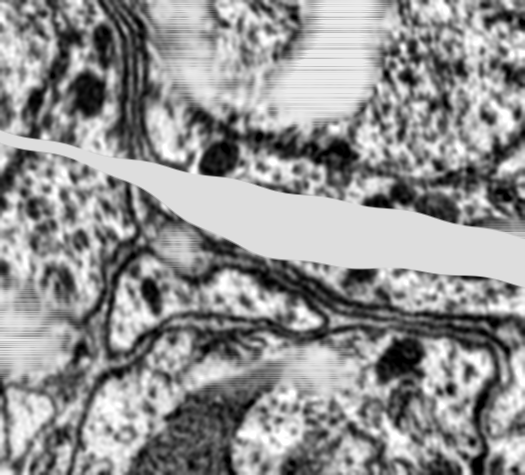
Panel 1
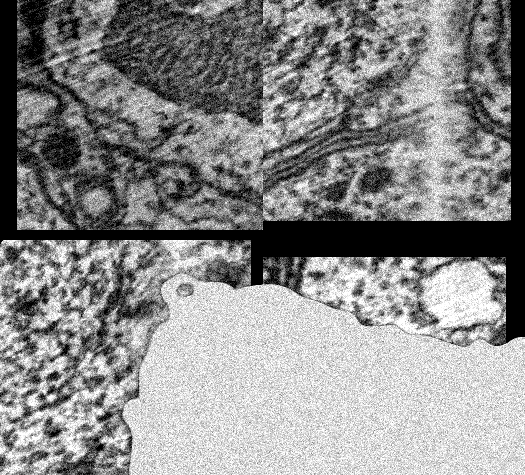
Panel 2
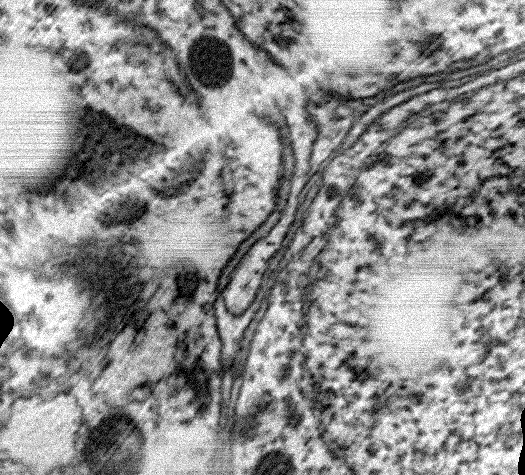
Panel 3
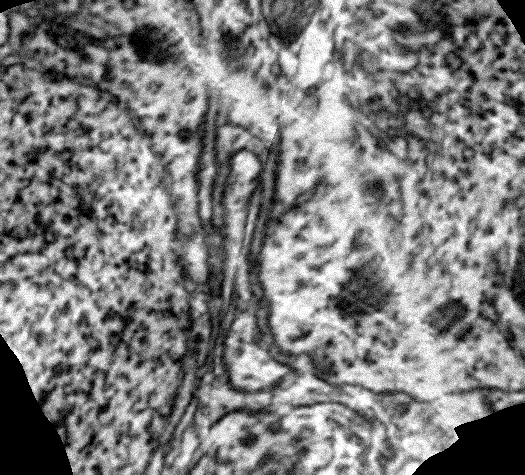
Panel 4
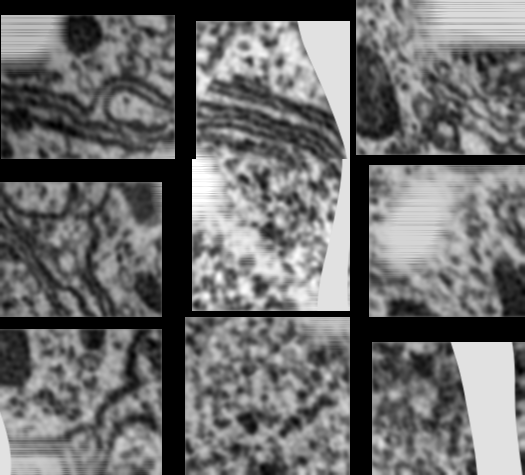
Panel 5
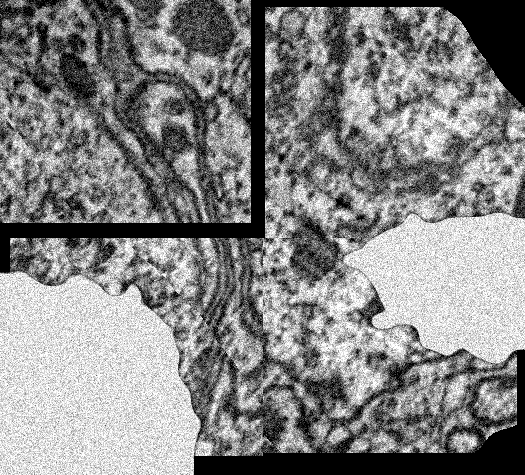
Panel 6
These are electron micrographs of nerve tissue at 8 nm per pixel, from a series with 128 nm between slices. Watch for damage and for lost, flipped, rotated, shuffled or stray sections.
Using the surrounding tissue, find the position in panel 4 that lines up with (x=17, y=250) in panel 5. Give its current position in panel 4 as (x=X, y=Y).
(x=164, y=411)

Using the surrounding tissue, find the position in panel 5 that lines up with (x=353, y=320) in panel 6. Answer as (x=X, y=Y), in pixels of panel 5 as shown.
(x=86, y=365)

